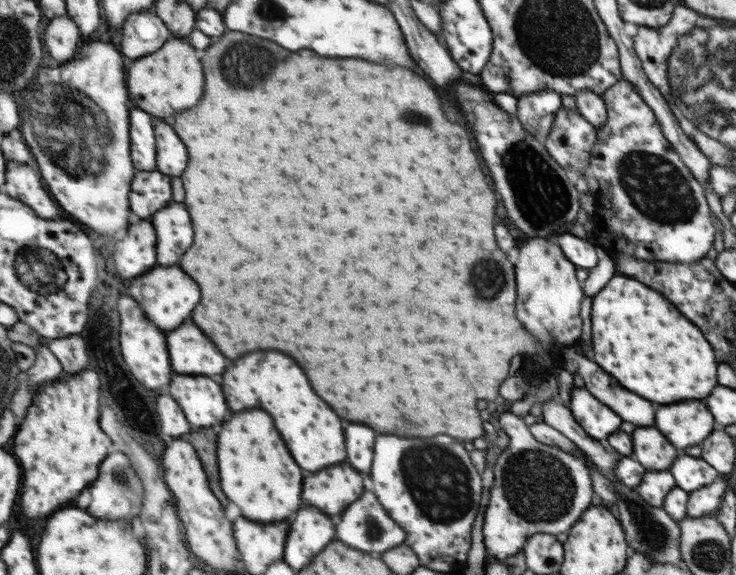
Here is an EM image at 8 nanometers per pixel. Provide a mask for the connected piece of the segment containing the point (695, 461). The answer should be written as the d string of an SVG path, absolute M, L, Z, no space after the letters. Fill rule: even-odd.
M680 456L674 462L674 468L670 468L670 472L674 474L677 486L687 493L712 484L720 475L709 461L692 456Z

